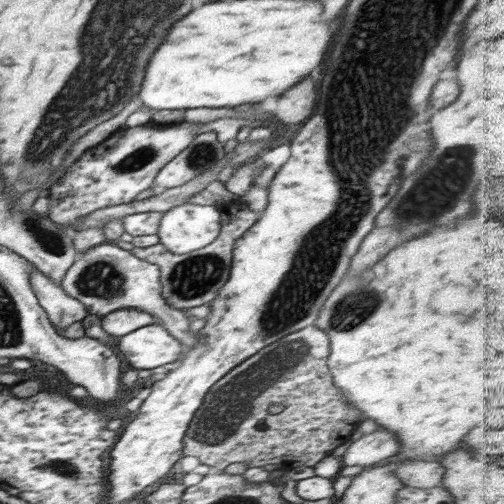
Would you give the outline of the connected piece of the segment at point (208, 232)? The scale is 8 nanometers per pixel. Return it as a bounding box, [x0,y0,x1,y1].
[157,202,221,254]

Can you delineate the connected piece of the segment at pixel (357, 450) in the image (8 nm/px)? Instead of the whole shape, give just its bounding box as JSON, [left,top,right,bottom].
[340,430,400,467]

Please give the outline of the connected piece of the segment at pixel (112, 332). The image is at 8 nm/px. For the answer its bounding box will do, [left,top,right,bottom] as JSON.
[101,308,157,336]

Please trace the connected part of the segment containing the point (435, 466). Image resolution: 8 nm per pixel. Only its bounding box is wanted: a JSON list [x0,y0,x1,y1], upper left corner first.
[396,462,444,488]

